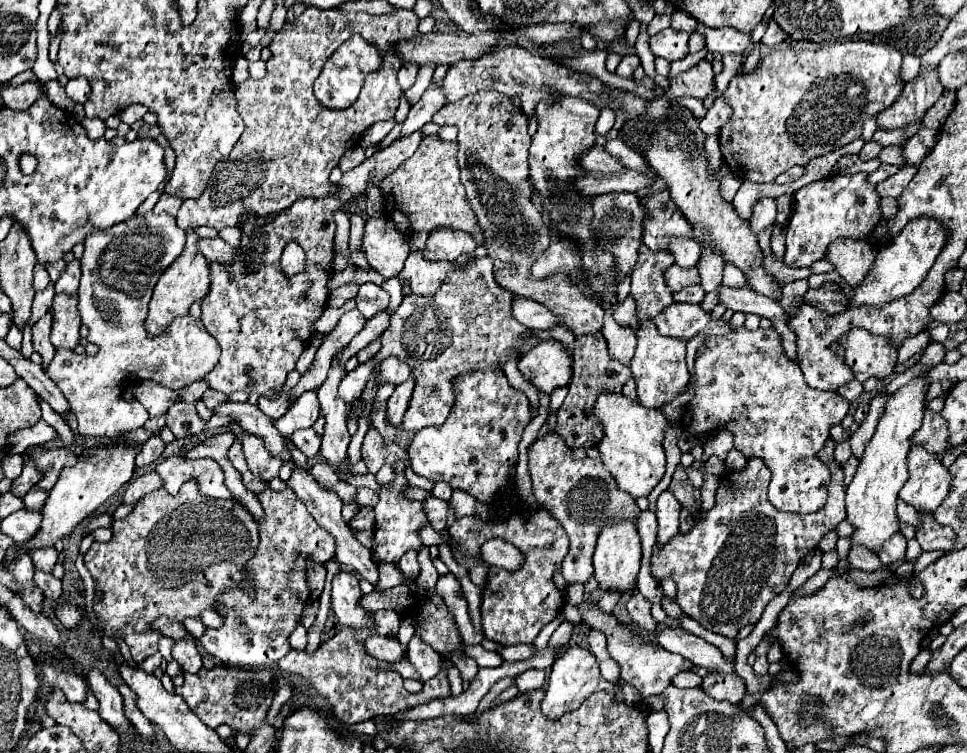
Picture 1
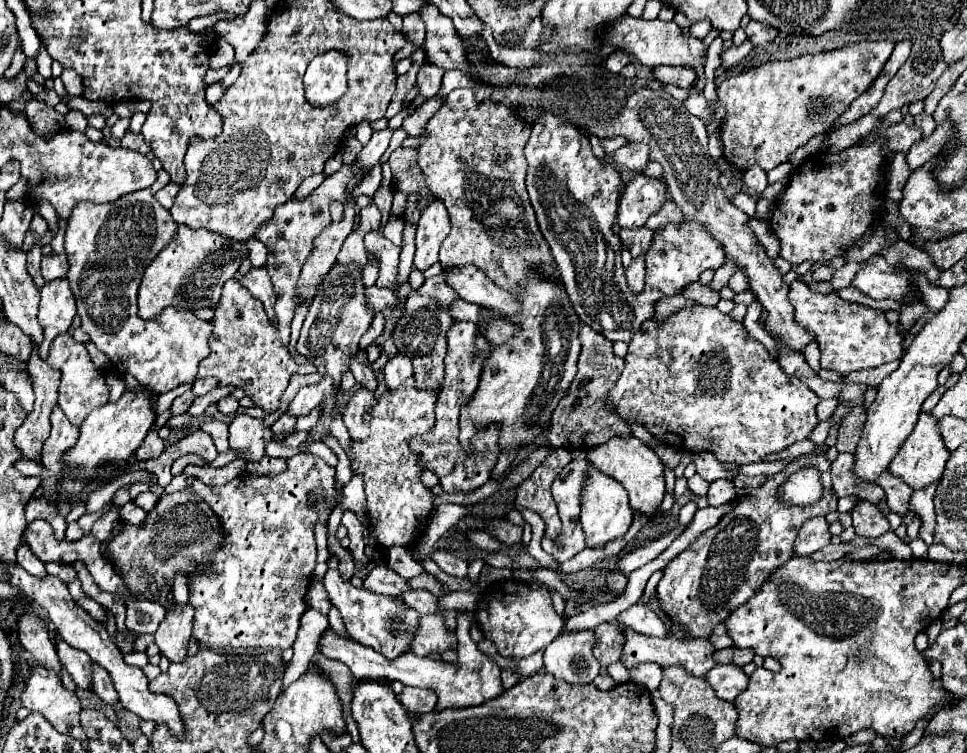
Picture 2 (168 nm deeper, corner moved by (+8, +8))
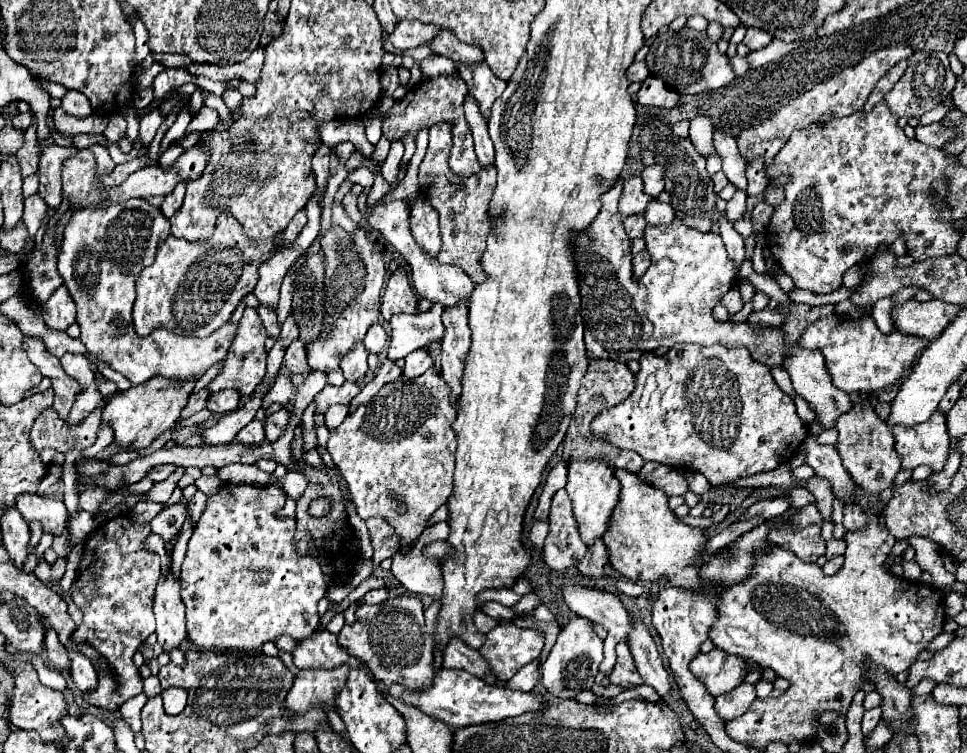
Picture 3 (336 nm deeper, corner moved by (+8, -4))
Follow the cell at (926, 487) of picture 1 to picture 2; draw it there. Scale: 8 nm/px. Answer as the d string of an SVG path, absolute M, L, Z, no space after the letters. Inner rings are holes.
M921 413L919 421L915 423L915 429L911 431L911 435L905 439L905 443L899 447L897 455L891 459L889 463L889 471L897 477L901 477L909 487L913 489L923 489L935 481L941 479L943 471L945 471L945 463L949 459L949 451L943 443L937 419L931 413Z

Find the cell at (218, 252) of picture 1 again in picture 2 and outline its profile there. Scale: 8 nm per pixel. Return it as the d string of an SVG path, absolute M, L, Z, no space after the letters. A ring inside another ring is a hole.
M261 267L261 269L253 269L247 277L241 277L237 273L237 279L249 289L251 295L255 295L257 299L261 299L267 315L271 321L275 321L275 311L273 311L273 305L275 305L275 295L273 295L273 287L271 287L271 279L267 275L267 271Z

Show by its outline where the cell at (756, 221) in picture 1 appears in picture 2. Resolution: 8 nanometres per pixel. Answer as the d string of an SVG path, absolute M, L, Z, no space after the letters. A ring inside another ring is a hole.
M749 167L745 171L745 177L743 181L747 183L747 187L755 193L761 193L769 183L767 183L767 173L761 169L761 167Z

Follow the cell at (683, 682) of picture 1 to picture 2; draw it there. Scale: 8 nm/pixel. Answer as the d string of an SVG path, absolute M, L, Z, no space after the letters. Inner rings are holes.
M641 663L629 669L629 679L637 685L647 687L649 691L655 691L661 683L661 667L657 663Z

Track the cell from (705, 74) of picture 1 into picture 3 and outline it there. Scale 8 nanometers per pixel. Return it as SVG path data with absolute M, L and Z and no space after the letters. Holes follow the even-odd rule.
M647 77L641 83L641 89L637 93L637 101L641 105L653 105L653 107L675 107L679 101L679 93L671 91L663 85L663 81L659 77Z

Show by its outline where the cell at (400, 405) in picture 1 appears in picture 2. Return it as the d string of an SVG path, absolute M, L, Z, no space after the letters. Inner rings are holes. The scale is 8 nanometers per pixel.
M399 353L393 359L389 359L389 363L383 369L383 377L385 377L385 383L387 383L389 389L397 389L411 375L413 375L411 357L399 355Z

